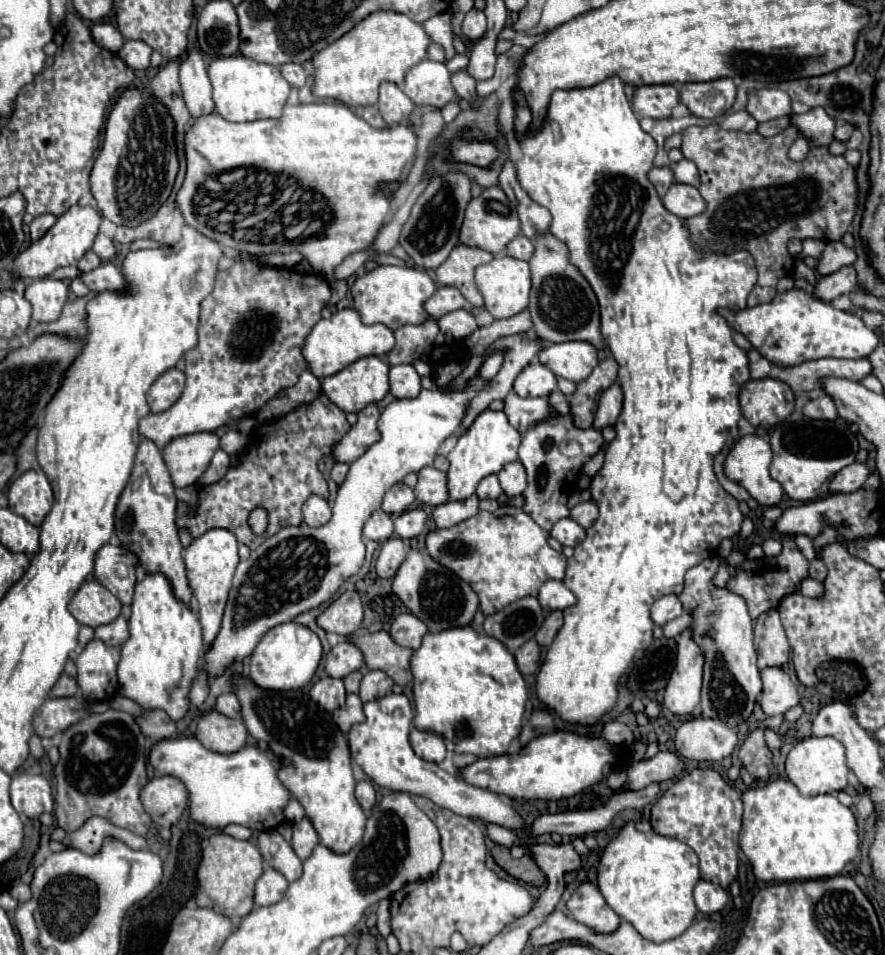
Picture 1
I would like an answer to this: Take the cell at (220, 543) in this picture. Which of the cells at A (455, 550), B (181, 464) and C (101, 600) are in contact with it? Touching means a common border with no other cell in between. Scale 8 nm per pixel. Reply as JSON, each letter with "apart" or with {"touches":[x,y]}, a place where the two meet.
{"A":"apart","B":"apart","C":"apart"}

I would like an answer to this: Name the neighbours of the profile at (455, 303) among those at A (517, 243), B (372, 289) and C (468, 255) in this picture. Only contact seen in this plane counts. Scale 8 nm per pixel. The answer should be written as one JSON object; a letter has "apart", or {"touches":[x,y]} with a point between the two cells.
{"A":"apart","B":{"touches":[426,300]},"C":{"touches":[458,291]}}

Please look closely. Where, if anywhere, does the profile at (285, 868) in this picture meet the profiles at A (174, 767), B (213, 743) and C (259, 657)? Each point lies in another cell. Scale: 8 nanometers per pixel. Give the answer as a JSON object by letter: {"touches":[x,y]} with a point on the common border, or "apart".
{"A":{"touches":[266,830]},"B":"apart","C":"apart"}

